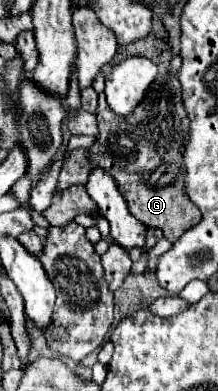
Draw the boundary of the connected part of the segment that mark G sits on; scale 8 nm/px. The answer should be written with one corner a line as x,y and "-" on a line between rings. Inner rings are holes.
162,69
152,83
152,89
148,89
144,101
136,105
134,113
128,117
116,117
116,113
108,109
106,97
100,95
96,117
100,129
96,145
68,153
64,169
58,177
58,189
62,191
74,183
84,185
90,165
100,165
112,177
116,177
116,183
128,201
130,213
146,227
162,229
166,239
174,243
186,231
186,219
200,219
200,209
196,209
184,193
184,145
188,143
188,113
184,113
178,75
-
84,153
90,153
92,163
84,157

